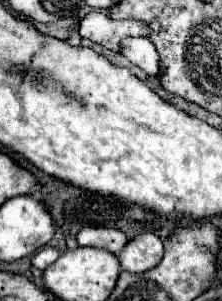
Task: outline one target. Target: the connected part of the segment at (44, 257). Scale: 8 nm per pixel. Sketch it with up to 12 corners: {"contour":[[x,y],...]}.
{"contour":[[47,245],[31,259],[33,267],[45,271],[57,261],[59,251]]}

